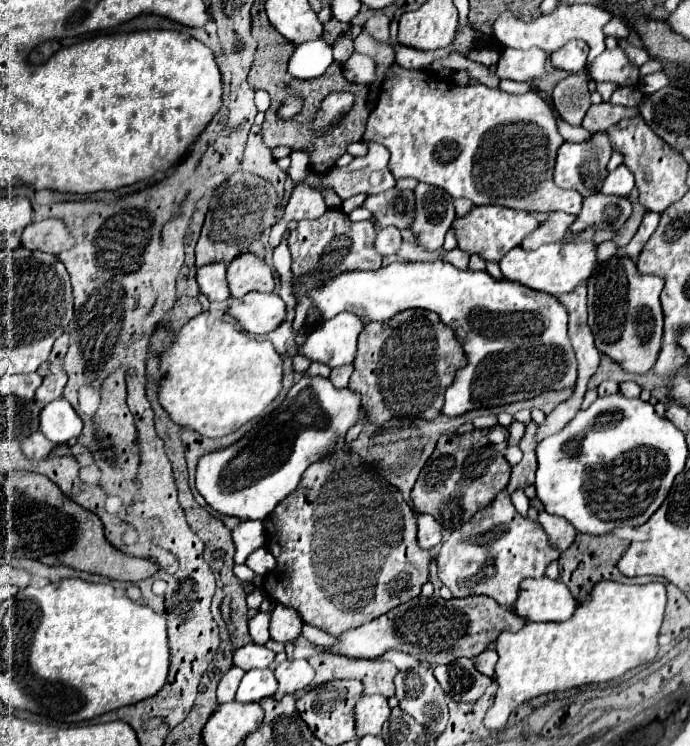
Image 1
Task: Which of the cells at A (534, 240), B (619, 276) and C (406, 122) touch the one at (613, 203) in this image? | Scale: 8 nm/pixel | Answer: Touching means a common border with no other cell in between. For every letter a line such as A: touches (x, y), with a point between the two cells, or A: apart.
A: touches (572, 222)
B: apart
C: touches (582, 205)

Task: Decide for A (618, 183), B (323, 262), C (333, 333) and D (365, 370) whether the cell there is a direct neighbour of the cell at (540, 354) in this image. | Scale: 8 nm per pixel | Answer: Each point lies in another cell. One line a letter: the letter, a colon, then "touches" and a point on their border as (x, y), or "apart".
A: apart
B: touches (350, 270)
C: touches (342, 312)
D: touches (447, 326)

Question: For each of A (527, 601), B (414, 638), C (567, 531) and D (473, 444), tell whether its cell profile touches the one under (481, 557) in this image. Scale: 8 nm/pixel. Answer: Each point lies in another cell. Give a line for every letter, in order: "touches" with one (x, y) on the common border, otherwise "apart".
A: touches (521, 582)
B: touches (484, 595)
C: touches (548, 536)
D: touches (478, 510)

